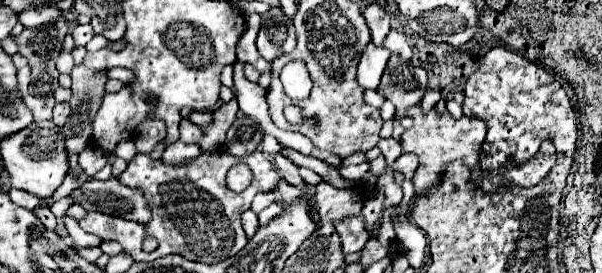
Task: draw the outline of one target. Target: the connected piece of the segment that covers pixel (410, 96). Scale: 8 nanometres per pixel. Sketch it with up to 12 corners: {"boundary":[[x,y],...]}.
{"boundary":[[393,54],[377,88],[395,104],[399,118],[421,102],[427,72]]}

